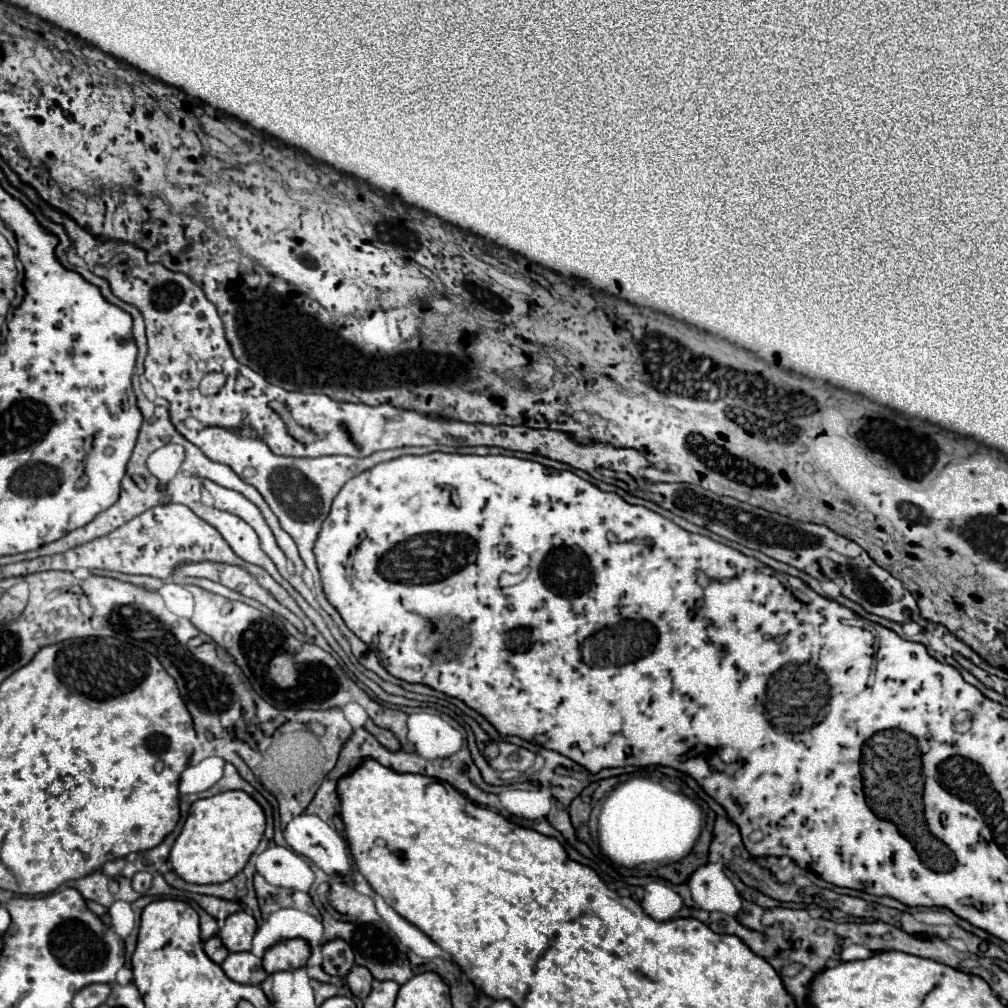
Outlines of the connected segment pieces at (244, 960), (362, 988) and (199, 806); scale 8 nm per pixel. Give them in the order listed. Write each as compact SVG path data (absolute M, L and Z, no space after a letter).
M251 952L229 954L225 958L225 962L221 964L221 968L237 984L257 986L267 978L267 974L265 974L265 970L261 966L261 960L255 958Z
M353 966L351 972L347 974L347 986L349 990L353 992L353 996L365 1000L367 994L371 992L371 982L373 982L373 976L367 968L361 968L361 966Z
M241 790L221 792L191 804L189 816L177 836L169 860L173 870L193 884L221 884L239 874L249 856L257 850L265 832L265 814L261 806Z

